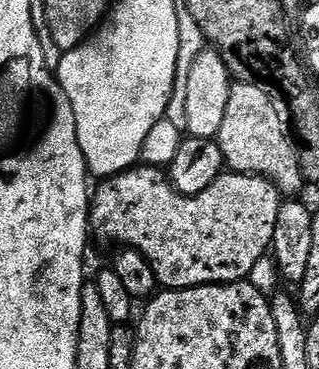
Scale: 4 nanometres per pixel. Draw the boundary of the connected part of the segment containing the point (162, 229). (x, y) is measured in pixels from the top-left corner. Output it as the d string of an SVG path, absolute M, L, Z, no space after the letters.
M138 164L132 169L126 169L123 173L118 173L116 177L110 177L102 180L101 185L96 186L95 192L91 197L89 207L89 224L92 232L97 233L105 241L118 241L116 244L121 247L130 249L140 249L142 255L151 263L151 267L155 267L155 275L158 282L166 290L170 289L193 289L196 285L219 285L222 283L232 283L235 281L244 281L250 275L249 272L256 267L261 261L261 256L270 252L273 244L273 236L275 235L275 223L279 219L279 211L283 204L283 194L275 188L270 181L266 181L263 177L250 175L247 173L234 173L232 171L222 172L221 176L215 179L215 183L211 183L211 187L207 187L207 191L203 191L194 197L183 197L176 189L173 188L172 181L169 180L166 170L156 165Z

